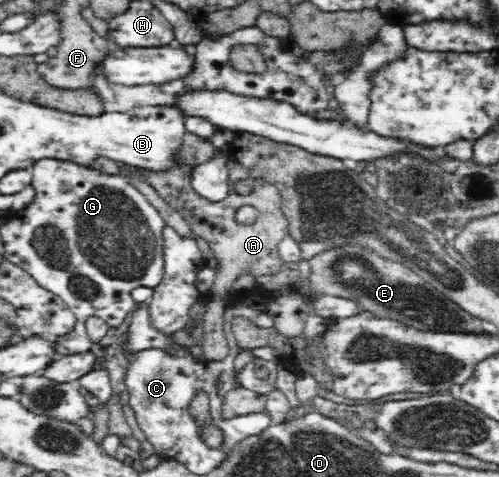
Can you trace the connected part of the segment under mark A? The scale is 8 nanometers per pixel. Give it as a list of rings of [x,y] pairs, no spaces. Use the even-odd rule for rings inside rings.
[[[187,132],[182,147],[178,151],[178,160],[182,158],[182,165],[174,169],[166,169],[162,173],[140,168],[144,178],[175,211],[182,215],[196,237],[202,237],[209,243],[218,265],[215,269],[216,278],[209,290],[210,302],[206,304],[206,311],[201,323],[203,340],[201,349],[204,357],[210,361],[223,360],[229,354],[229,343],[225,335],[225,309],[228,297],[236,291],[233,289],[234,281],[243,274],[252,274],[254,277],[278,274],[284,262],[278,255],[278,243],[286,237],[286,213],[282,212],[282,195],[278,189],[264,179],[255,179],[253,192],[250,195],[236,195],[232,188],[229,196],[223,201],[210,202],[204,200],[191,186],[193,170],[215,157],[219,147],[214,147],[204,137]],[[250,205],[258,210],[257,220],[253,224],[240,224],[234,220],[235,214],[242,206]]]

